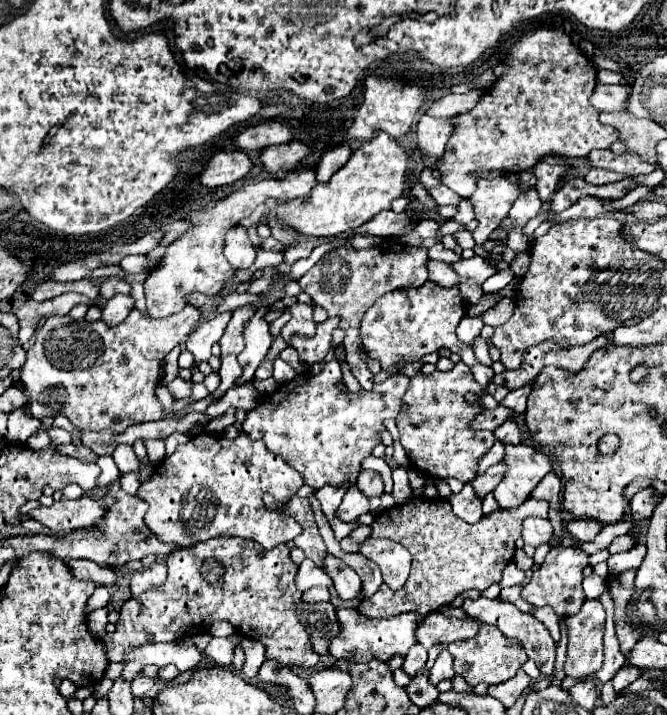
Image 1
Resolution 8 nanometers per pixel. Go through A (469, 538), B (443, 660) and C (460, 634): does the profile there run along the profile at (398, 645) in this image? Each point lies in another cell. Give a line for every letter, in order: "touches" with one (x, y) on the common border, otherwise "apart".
A: touches (387, 616)
B: apart
C: touches (415, 630)

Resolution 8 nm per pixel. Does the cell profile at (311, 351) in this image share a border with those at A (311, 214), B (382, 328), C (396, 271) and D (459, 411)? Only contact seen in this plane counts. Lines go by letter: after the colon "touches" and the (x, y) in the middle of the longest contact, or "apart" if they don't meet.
A: apart
B: apart
C: touches (337, 317)
D: apart

